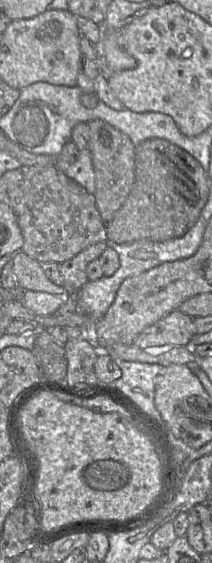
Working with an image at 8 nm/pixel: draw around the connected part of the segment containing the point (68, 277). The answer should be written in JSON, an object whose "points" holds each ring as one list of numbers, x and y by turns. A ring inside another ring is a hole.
{"points":[[107,242,91,244,74,257,59,263,59,270,63,277,63,287,69,294,75,294,85,283,87,283,87,265,109,247]]}

